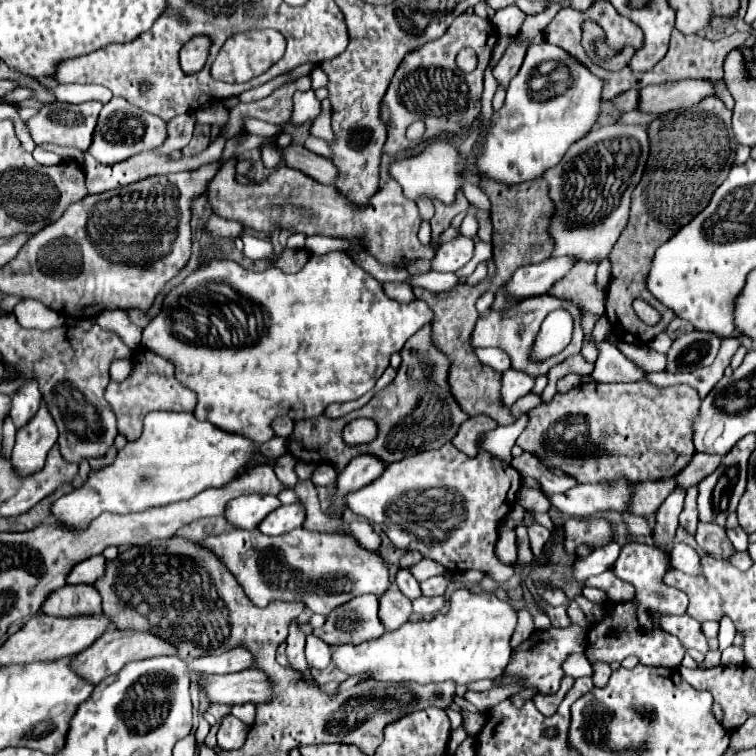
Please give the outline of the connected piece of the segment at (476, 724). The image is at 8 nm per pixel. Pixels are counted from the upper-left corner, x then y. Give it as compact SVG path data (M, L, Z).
M461 712L461 716L463 716L463 728L465 728L465 732L469 736L479 734L479 730L485 724L485 716L483 714L477 714L477 712Z

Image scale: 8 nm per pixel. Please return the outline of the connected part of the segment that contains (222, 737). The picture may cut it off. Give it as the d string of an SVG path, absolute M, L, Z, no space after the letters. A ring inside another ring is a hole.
M227 714L221 722L219 732L217 732L217 744L225 750L239 748L239 746L243 746L247 732L249 732L249 726L243 720L235 718L233 714Z

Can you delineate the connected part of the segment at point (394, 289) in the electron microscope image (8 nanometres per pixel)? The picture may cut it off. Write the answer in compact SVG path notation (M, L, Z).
M387 282L385 284L385 292L389 294L389 298L395 298L397 302L411 302L415 298L413 292L411 292L411 286L407 286L407 284Z

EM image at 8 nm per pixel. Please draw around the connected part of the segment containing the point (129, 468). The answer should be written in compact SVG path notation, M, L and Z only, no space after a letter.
M151 412L143 420L141 436L135 442L127 442L125 448L117 452L113 464L89 470L87 480L73 492L61 496L51 510L63 528L83 532L91 520L103 512L143 512L155 506L189 500L205 488L225 486L245 470L253 452L279 458L287 454L287 440L275 436L269 442L255 446L251 440L223 432L211 422L197 420L189 412Z

